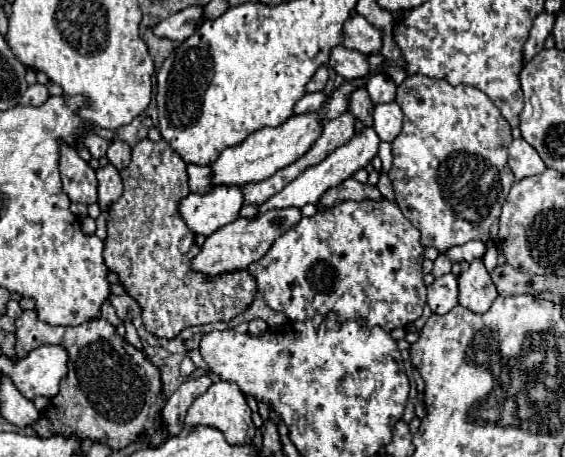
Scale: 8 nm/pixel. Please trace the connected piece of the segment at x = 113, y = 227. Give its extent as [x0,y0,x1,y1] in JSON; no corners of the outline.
[105,141,257,339]

